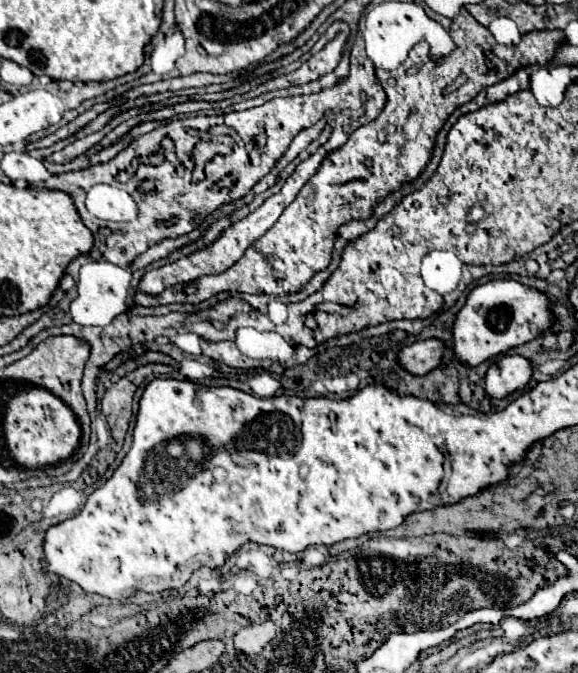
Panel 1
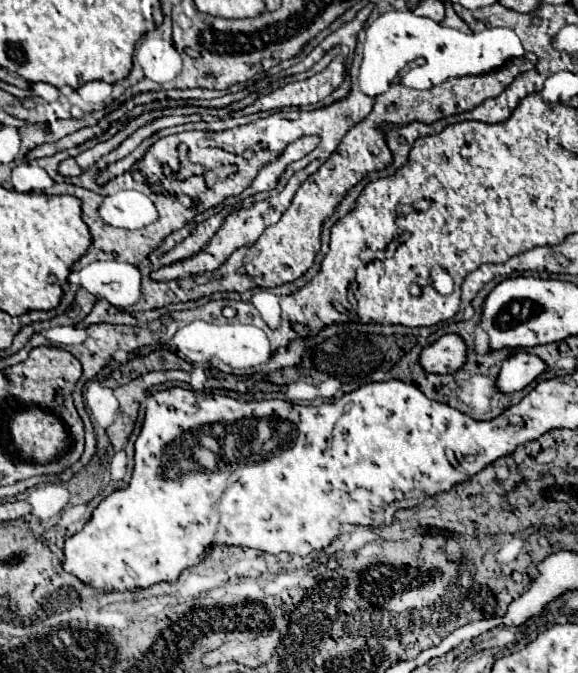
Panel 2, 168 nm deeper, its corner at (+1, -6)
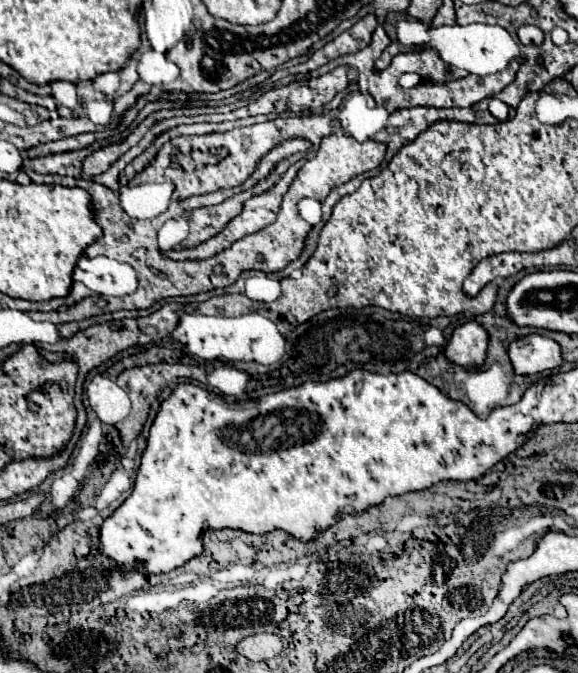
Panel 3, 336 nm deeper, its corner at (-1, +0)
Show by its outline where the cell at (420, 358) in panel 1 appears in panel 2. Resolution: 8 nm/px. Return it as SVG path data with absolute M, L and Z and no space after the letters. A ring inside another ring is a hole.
M444 334L420 354L420 364L432 374L454 374L466 364L466 344L458 334Z

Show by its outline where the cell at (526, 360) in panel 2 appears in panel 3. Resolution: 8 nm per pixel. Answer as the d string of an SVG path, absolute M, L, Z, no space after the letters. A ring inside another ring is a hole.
M530 334L514 340L508 346L508 356L518 376L552 370L562 364L560 346L548 336L540 336L540 334Z

